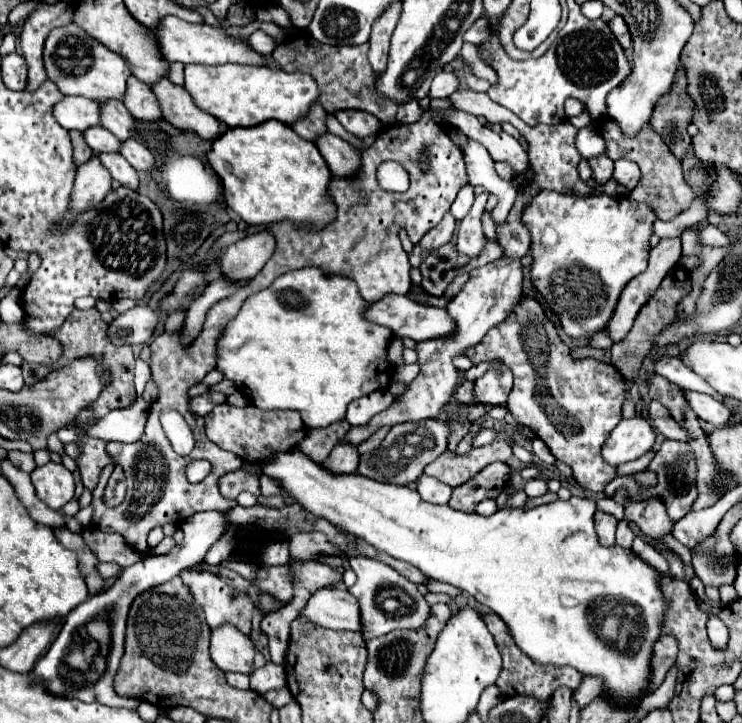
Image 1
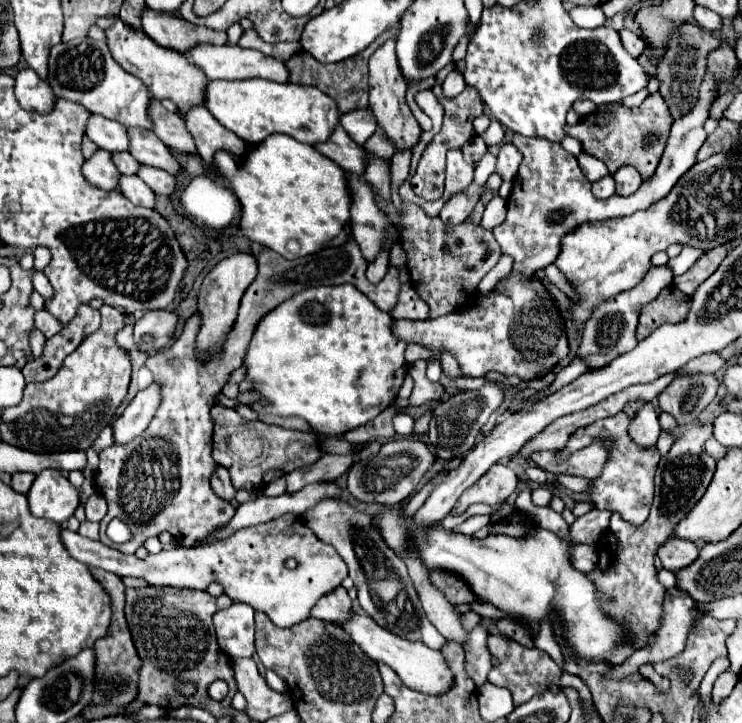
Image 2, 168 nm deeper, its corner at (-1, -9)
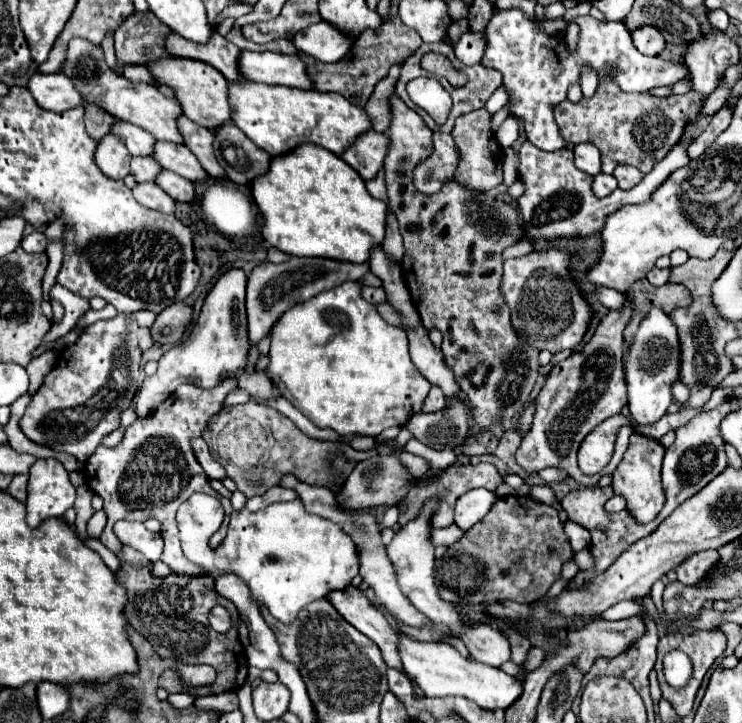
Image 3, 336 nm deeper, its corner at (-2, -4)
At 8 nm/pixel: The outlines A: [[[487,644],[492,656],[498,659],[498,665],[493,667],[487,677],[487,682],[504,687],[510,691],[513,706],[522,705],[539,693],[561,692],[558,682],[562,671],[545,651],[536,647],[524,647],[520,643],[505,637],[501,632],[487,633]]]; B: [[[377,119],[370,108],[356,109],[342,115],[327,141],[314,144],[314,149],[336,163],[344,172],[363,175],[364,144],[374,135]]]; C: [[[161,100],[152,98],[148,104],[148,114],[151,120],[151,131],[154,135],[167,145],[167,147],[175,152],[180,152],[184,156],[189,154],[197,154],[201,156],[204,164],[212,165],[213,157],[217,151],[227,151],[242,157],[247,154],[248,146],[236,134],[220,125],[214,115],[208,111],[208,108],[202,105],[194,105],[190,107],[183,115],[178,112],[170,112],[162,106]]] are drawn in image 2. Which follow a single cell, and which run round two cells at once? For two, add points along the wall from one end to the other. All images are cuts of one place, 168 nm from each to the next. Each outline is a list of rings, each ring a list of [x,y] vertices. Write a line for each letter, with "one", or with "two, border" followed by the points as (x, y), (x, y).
A: one
B: two, border (339, 123), (347, 134), (362, 146)
C: two, border (182, 115), (185, 129), (193, 139), (197, 153)

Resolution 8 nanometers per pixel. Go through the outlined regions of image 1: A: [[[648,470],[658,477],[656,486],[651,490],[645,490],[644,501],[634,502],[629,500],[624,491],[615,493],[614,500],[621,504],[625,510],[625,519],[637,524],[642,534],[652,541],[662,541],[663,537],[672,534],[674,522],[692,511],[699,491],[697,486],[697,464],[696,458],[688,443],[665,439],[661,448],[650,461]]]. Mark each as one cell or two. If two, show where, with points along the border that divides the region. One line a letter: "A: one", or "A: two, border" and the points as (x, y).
A: two, border (644, 501), (657, 497), (662, 502), (663, 508), (673, 523)

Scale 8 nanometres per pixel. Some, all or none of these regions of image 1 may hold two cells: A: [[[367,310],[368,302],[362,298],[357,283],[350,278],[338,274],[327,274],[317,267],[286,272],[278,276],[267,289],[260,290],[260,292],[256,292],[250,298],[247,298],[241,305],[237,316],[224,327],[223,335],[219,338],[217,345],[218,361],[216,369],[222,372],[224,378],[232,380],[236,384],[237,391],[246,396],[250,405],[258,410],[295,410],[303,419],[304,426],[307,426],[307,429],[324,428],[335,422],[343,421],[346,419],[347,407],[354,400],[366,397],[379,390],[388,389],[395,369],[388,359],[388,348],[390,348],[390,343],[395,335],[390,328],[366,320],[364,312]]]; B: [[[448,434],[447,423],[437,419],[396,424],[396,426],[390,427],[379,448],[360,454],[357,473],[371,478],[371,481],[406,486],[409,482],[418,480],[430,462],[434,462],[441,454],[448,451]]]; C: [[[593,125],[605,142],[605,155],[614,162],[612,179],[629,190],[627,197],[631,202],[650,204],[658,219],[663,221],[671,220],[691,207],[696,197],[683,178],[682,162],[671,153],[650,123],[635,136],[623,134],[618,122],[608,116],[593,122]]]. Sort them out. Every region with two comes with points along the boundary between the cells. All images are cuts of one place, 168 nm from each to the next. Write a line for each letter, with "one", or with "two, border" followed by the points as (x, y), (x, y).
A: one
B: one
C: two, border (614, 162), (619, 158), (625, 158), (633, 160), (638, 166), (639, 179), (629, 193)

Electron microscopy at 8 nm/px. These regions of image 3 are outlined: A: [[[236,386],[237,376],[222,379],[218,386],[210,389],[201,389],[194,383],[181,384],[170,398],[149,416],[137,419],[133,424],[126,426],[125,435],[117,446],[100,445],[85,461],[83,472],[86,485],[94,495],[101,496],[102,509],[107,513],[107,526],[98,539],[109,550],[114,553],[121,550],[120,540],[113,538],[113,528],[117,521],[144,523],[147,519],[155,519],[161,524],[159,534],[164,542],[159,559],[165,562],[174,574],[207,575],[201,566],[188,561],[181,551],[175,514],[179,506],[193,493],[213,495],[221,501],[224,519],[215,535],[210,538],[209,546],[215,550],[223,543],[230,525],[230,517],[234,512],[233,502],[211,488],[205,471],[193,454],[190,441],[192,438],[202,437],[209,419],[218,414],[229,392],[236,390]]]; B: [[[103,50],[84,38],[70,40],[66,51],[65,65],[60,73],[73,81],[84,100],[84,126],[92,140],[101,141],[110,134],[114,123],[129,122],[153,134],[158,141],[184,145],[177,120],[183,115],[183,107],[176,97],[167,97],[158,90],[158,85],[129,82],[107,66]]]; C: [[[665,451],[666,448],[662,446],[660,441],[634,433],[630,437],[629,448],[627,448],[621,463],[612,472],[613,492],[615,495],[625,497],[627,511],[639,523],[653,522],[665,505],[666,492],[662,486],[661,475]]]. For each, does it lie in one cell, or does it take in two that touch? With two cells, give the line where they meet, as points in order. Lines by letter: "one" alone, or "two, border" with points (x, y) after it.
A: one
B: two, border (85, 104), (93, 103), (98, 105), (118, 120)
C: one

